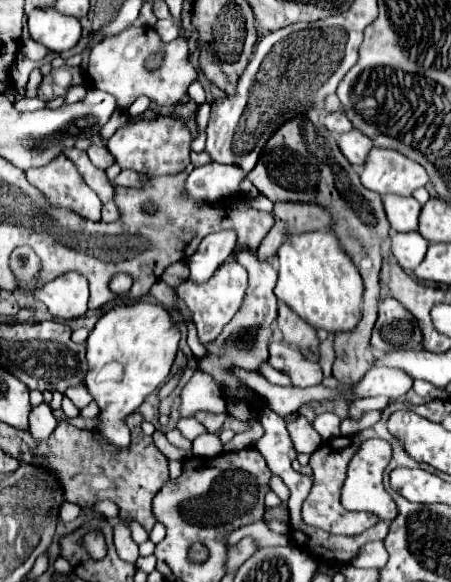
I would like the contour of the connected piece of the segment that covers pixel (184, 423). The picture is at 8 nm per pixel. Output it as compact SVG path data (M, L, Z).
M193 417L179 419L177 427L179 427L179 431L181 431L185 437L189 437L191 441L193 441L197 435L201 435L201 433L207 433L207 429L205 429L205 427L203 427L199 421L195 421Z

